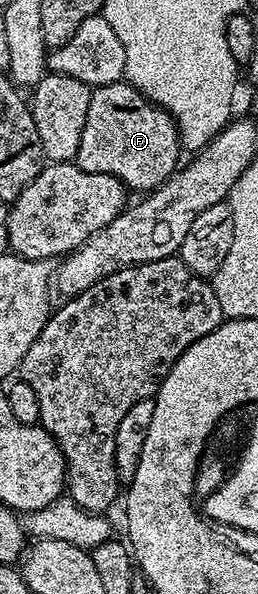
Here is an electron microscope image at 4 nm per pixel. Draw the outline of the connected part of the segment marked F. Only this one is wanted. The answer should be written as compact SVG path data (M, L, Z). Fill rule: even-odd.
M126 82L101 84L92 91L85 130L81 130L81 146L74 159L81 170L93 174L113 174L113 178L127 185L128 189L135 191L136 188L139 194L146 194L158 188L177 171L181 164L179 152L179 134L171 117L144 98L133 85Z

